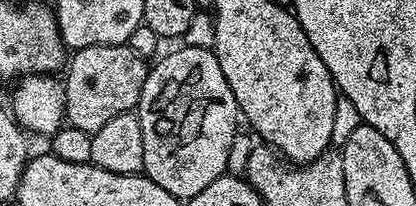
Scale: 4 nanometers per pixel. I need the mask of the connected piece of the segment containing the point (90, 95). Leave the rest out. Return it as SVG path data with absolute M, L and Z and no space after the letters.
M124 44L122 46L90 46L89 48L81 48L80 50L74 51L70 55L69 61L65 66L65 85L64 85L64 112L66 114L65 122L66 125L72 126L73 128L81 128L81 132L92 135L97 133L101 128L105 128L105 124L109 124L109 120L113 120L113 116L121 116L122 114L132 113L139 105L139 97L141 96L141 88L145 84L147 79L147 72L149 69L148 63L143 63L143 58L135 50L130 50L130 45Z

